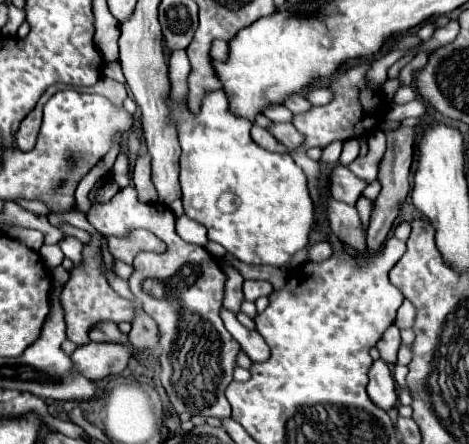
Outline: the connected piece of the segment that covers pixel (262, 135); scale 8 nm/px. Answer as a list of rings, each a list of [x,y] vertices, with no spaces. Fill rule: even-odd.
[[[256,124],[252,126],[252,140],[254,140],[256,144],[260,144],[262,148],[270,150],[270,152],[286,152],[284,144],[280,144],[268,130],[264,130],[264,128],[256,126]]]

